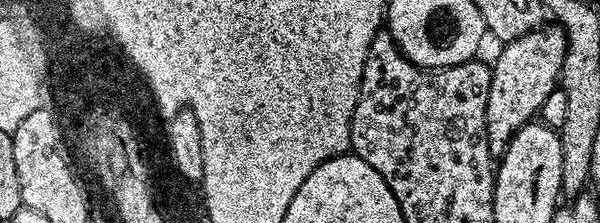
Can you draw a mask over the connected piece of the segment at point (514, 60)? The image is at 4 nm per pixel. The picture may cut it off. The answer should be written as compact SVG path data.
M541 25L536 30L503 44L499 48L501 51L496 63L491 64L490 97L486 97L486 137L489 153L493 157L503 155L518 129L533 122L550 93L557 90L568 42L563 27L548 26Z

